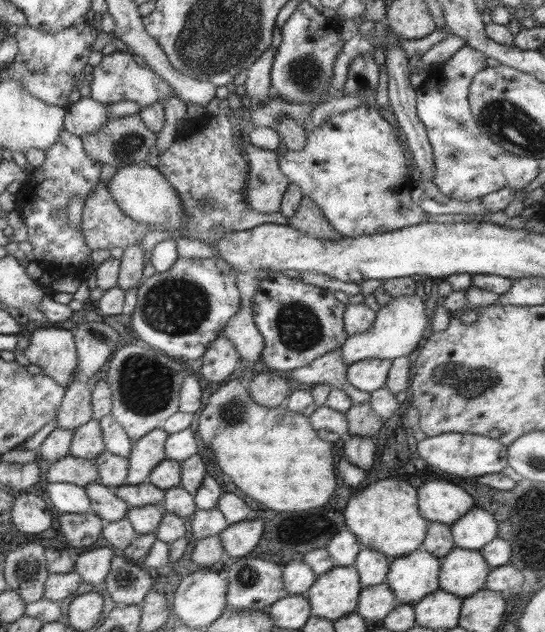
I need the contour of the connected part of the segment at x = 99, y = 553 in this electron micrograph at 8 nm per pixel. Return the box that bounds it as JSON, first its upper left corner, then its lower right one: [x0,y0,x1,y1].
[74,546,113,586]

